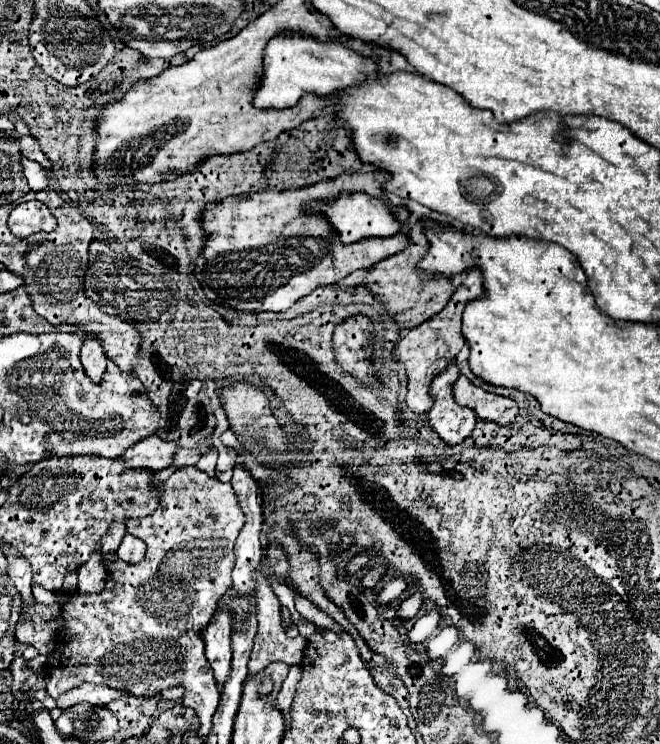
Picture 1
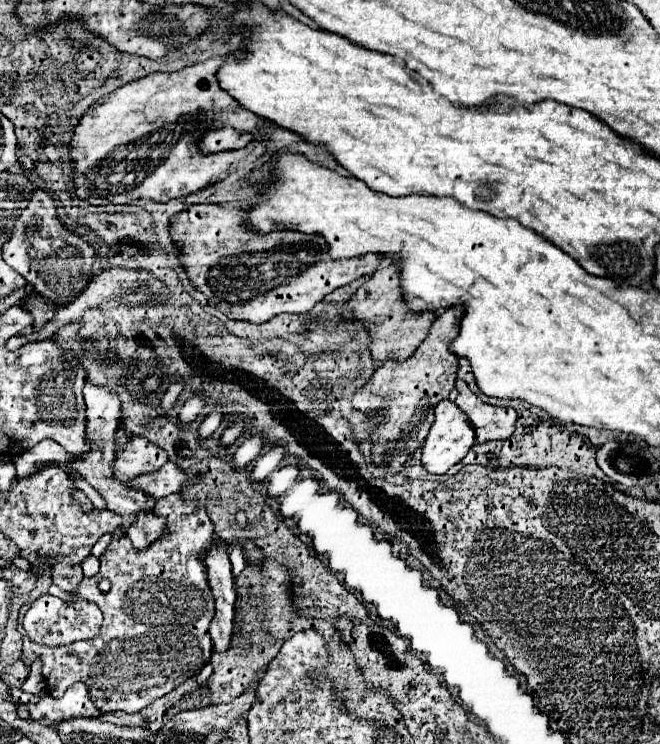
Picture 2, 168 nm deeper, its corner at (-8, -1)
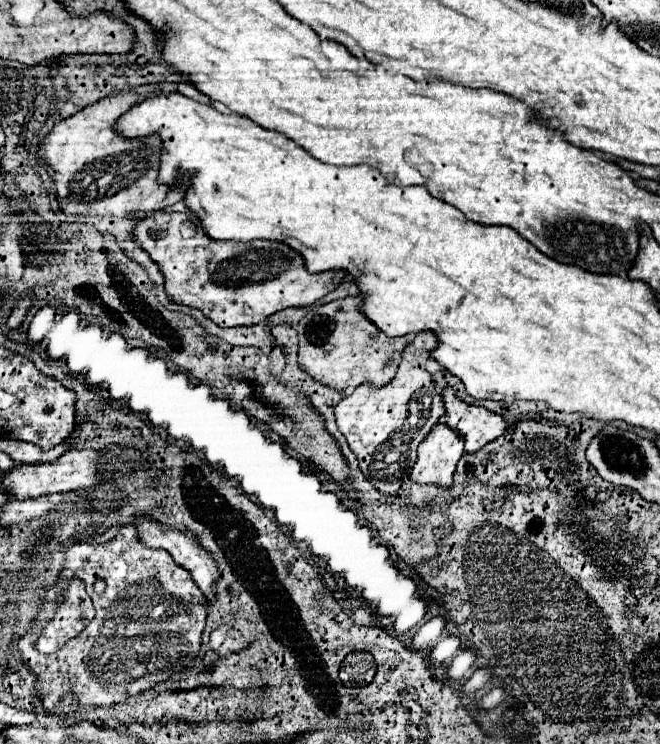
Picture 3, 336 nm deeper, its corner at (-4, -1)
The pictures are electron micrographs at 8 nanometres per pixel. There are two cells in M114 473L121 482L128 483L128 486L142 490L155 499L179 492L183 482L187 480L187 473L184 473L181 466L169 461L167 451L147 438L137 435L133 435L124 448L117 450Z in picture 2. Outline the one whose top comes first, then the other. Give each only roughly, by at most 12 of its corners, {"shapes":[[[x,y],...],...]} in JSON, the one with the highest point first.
{"shapes":[[[133,435],[117,450],[114,473],[129,483],[162,469],[167,451]],[[176,462],[128,486],[159,499],[179,492],[187,473]]]}

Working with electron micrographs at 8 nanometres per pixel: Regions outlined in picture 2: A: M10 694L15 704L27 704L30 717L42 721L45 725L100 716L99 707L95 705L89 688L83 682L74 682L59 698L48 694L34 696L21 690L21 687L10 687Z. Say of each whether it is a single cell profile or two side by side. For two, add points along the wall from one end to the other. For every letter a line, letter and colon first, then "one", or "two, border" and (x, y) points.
A: one

